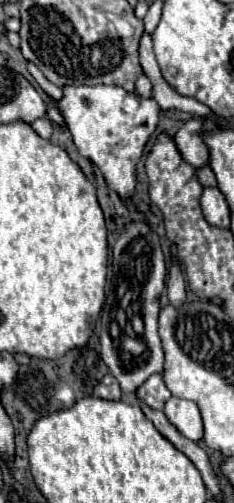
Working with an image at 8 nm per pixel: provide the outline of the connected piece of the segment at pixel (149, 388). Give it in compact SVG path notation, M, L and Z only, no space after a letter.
M155 373L151 375L135 393L145 405L149 405L151 409L163 409L165 401L171 397L171 391L165 387L163 383L163 375Z

